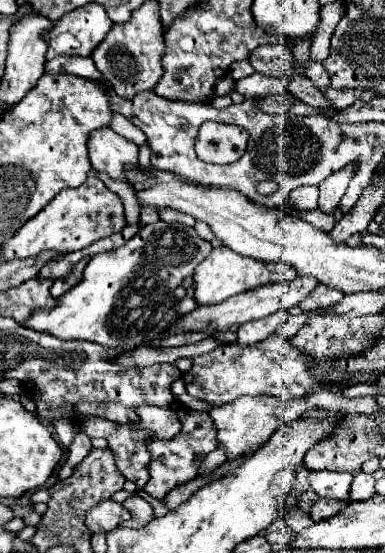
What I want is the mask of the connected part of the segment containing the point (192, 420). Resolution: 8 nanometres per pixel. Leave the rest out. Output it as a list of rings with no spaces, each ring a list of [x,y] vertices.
[[[188,412],[188,416],[184,416],[184,432],[180,432],[176,440],[154,440],[150,480],[144,486],[144,492],[154,500],[162,500],[170,490],[194,480],[202,460],[210,450],[216,450],[216,430],[212,428],[212,418],[208,412]]]

